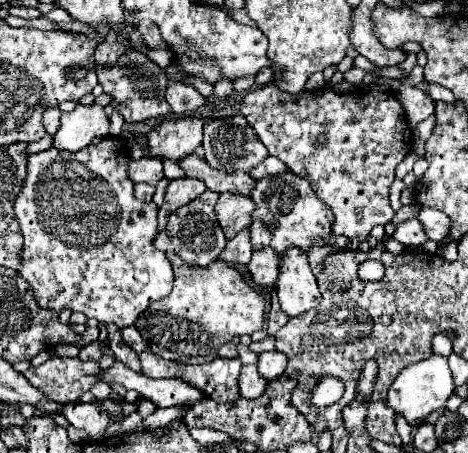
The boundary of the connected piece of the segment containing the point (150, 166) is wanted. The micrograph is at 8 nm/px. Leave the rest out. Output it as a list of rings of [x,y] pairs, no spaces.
[[[140,159],[140,161],[130,161],[128,175],[134,183],[150,183],[156,185],[160,179],[164,179],[162,171],[162,161],[160,159]]]

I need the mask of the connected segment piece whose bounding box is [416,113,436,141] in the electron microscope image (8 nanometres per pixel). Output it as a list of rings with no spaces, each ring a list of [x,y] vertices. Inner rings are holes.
[[[432,113],[428,119],[424,119],[420,125],[418,125],[418,129],[416,129],[416,135],[418,135],[418,139],[428,139],[430,137],[430,133],[432,133],[432,129],[434,129],[434,123],[436,121],[436,115]]]

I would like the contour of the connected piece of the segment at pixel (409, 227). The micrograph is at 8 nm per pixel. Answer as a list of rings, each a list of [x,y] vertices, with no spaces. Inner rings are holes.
[[[416,217],[408,219],[408,221],[400,223],[400,225],[396,225],[396,231],[394,231],[392,237],[396,241],[400,241],[402,245],[406,245],[406,247],[422,245],[422,243],[428,241],[428,237],[426,237],[426,233],[424,233],[424,229],[422,229],[422,225],[420,225],[420,221]]]

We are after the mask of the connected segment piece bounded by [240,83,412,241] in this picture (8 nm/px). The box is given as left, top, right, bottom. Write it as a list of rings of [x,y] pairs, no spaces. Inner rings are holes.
[[[268,83],[244,93],[240,101],[240,113],[248,119],[260,141],[266,145],[268,153],[278,157],[296,175],[306,177],[316,195],[330,205],[334,213],[332,231],[336,231],[336,235],[364,241],[372,227],[392,221],[394,211],[390,207],[390,185],[394,181],[396,165],[412,151],[412,131],[400,101],[392,91],[354,89],[346,95],[338,95],[332,89],[304,89],[292,95],[280,91],[274,83]]]

